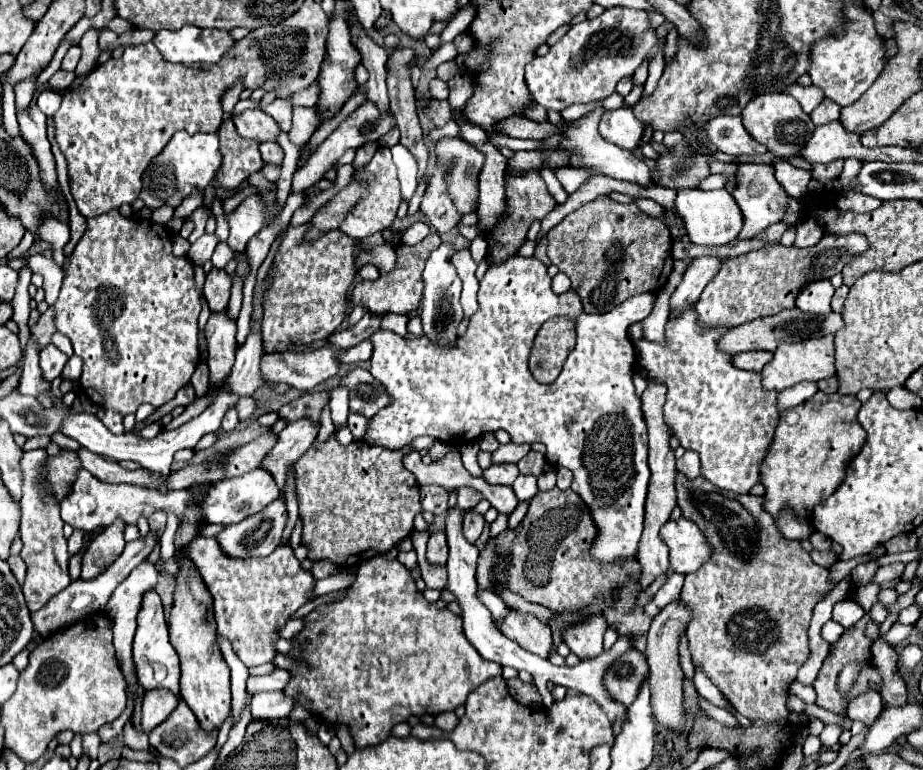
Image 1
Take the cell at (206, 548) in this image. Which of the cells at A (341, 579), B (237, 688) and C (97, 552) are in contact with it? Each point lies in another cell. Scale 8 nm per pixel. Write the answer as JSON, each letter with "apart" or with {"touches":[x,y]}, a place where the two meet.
{"A":{"touches":[312,589]},"B":{"touches":[233,650]},"C":"apart"}

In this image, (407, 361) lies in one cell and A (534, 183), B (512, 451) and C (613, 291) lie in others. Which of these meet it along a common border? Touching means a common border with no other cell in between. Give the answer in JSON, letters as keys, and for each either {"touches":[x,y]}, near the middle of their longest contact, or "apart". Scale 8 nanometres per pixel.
{"A":{"touches":[503,259]},"B":{"touches":[521,443]},"C":{"touches":[609,309]}}

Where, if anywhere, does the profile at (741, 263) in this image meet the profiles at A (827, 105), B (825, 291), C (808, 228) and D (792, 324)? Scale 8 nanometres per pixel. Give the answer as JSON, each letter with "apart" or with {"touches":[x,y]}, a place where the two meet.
{"A":"apart","B":{"touches":[806,286]},"C":{"touches":[810,246]},"D":{"touches":[761,317]}}

